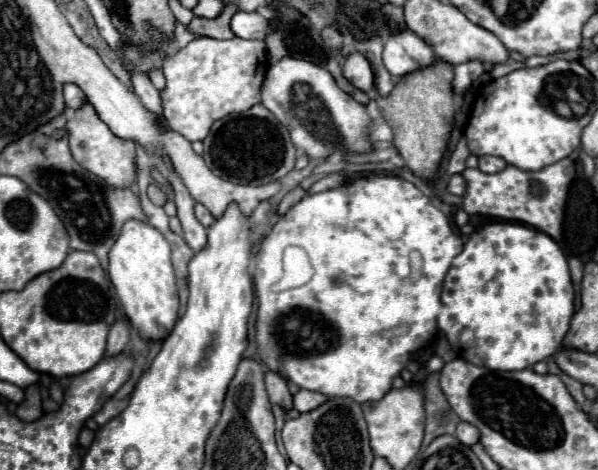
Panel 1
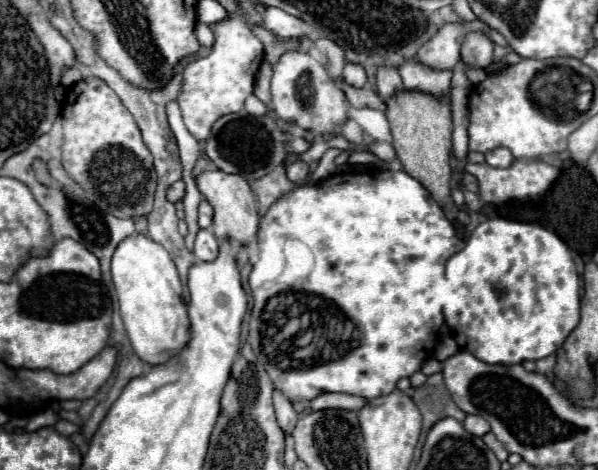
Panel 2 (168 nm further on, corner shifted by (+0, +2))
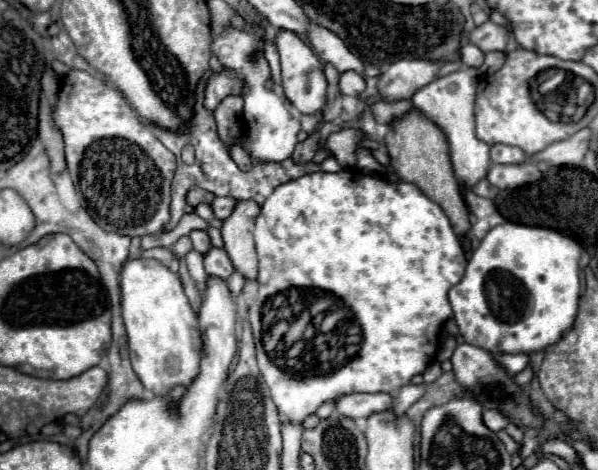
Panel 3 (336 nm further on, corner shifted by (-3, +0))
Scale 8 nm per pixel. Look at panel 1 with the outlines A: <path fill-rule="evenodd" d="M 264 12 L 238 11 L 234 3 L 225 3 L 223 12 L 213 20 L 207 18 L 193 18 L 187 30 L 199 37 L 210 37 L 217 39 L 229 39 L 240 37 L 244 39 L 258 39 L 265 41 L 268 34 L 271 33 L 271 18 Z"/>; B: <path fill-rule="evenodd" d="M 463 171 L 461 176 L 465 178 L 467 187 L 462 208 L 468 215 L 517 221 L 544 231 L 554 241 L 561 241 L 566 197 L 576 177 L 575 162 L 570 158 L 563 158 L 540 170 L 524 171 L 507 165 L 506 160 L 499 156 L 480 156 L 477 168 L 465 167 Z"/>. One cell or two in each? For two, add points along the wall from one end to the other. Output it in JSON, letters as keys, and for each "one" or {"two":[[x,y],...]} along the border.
{"A":{"two":[[238,11],[229,22],[230,30],[235,36]]},"B":{"two":[[507,165],[495,173],[485,173],[477,168]]}}

